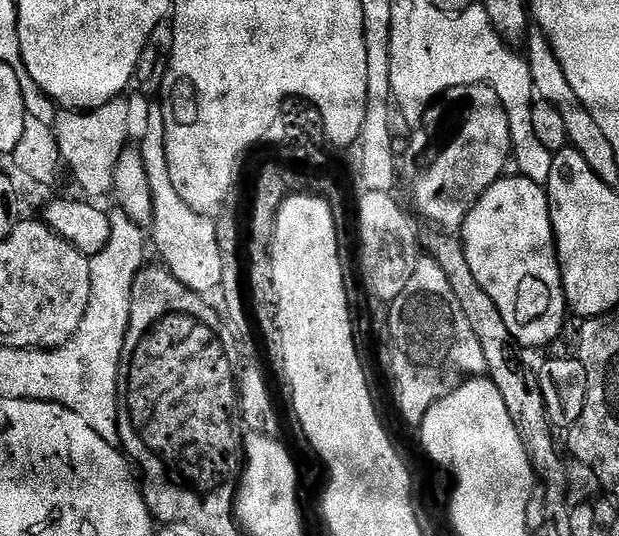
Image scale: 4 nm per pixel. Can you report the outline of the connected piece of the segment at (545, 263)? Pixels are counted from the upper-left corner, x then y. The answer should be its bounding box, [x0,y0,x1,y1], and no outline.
[458,175,566,349]

